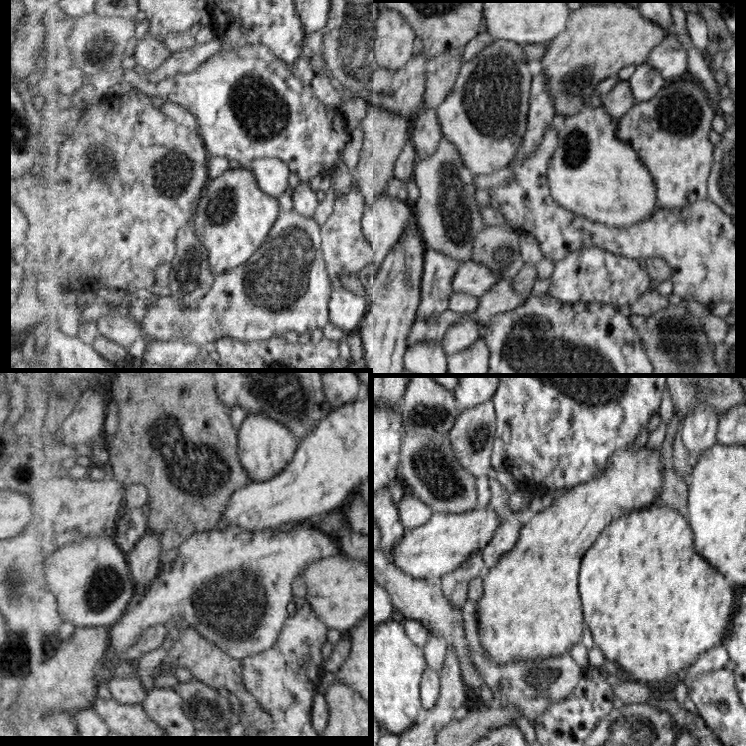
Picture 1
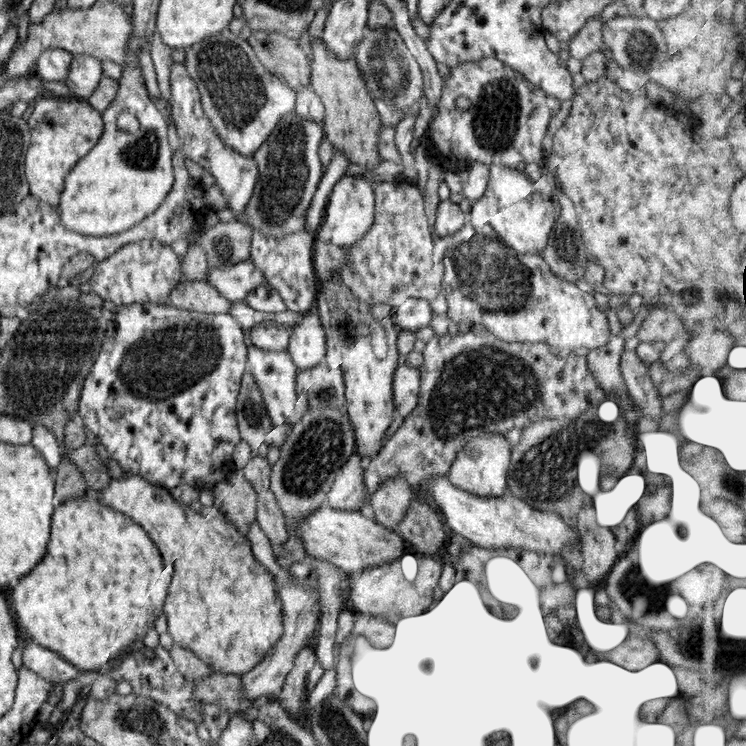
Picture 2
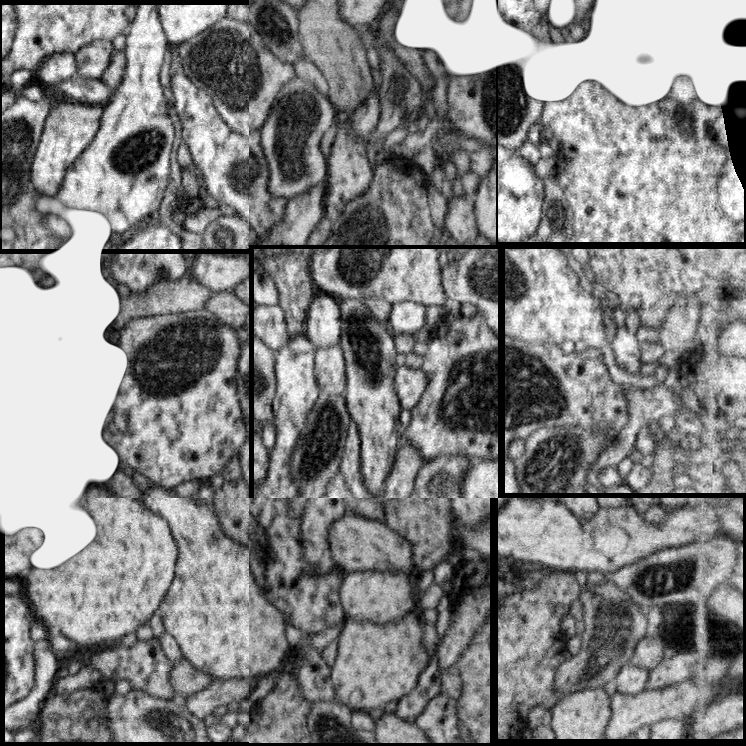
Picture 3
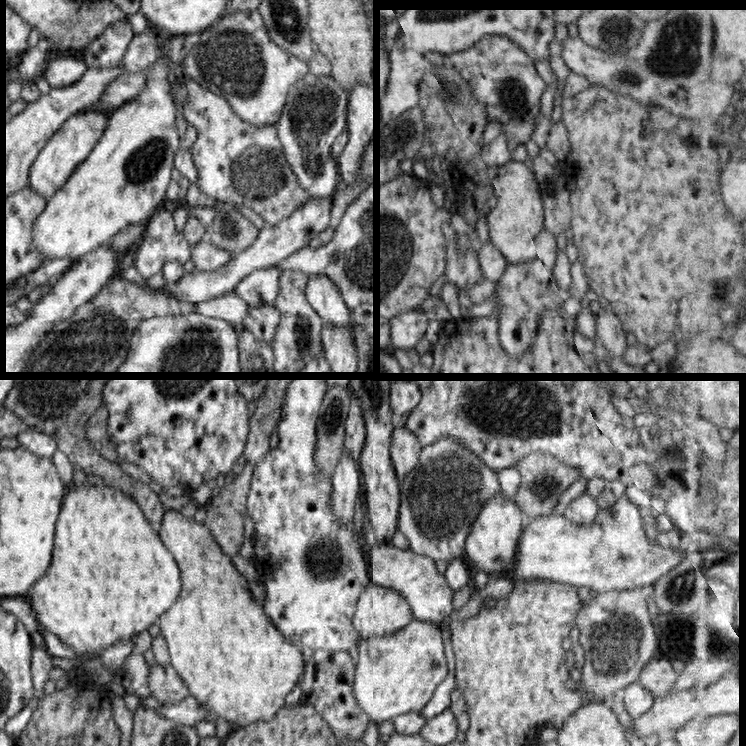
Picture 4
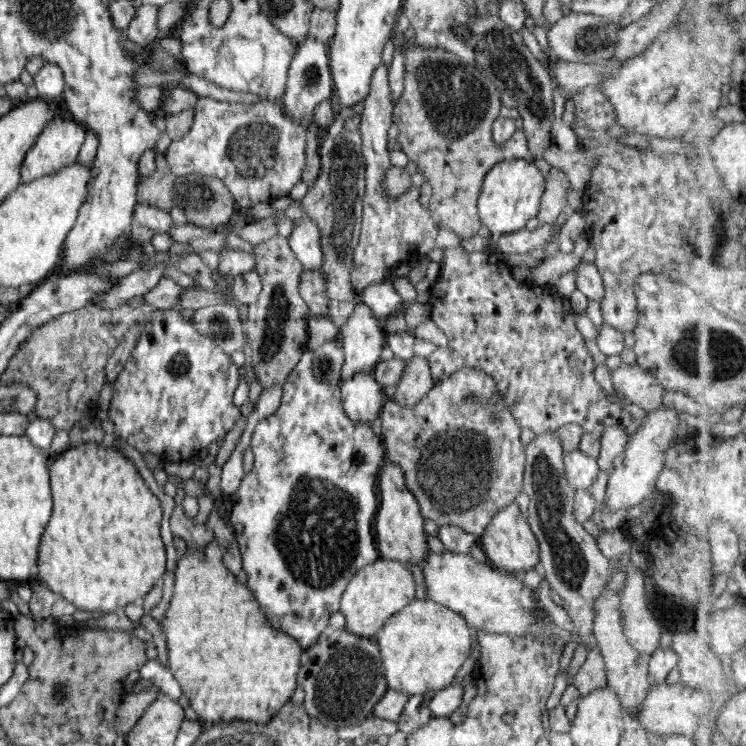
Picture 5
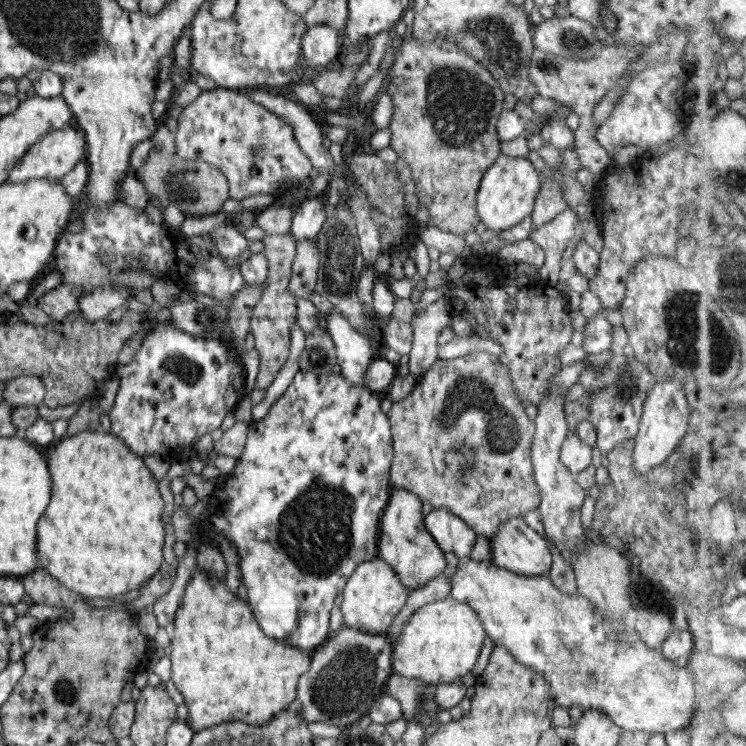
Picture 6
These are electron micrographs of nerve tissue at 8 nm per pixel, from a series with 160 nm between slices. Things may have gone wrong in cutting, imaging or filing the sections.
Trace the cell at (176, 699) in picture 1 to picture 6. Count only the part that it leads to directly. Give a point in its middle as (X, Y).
(597, 735)

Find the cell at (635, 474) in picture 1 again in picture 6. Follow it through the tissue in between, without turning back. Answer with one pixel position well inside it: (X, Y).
(223, 664)

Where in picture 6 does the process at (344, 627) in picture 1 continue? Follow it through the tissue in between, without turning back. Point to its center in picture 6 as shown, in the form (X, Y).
(373, 597)

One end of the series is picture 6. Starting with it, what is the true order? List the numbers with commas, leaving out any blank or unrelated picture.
6, 5, 4, 3, 2, 1

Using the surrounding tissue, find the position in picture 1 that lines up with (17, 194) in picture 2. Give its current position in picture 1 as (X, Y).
(712, 192)

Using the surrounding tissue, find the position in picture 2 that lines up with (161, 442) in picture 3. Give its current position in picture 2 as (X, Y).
(156, 443)

